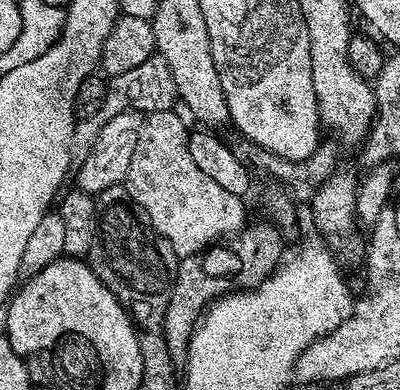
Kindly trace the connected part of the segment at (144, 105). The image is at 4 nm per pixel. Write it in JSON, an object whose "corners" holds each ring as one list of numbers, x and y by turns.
{"corners":[[153,55,148,58,148,62,140,62,140,66,135,66,133,70,128,70,124,74,113,77,107,83,104,106,100,106,98,113,87,120,78,120,74,126,74,147,70,149,71,169,78,169,84,166,84,158,92,150,100,130,112,118,125,112,141,112,149,114,152,112,168,112,175,107,178,100,176,82,172,78,172,70,168,70,168,62,160,55]]}

